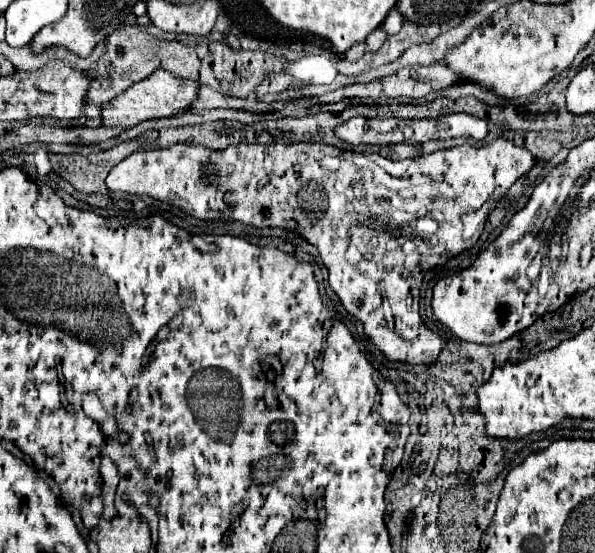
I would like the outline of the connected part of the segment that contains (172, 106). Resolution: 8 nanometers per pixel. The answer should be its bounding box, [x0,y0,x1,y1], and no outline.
[101,70,199,128]

